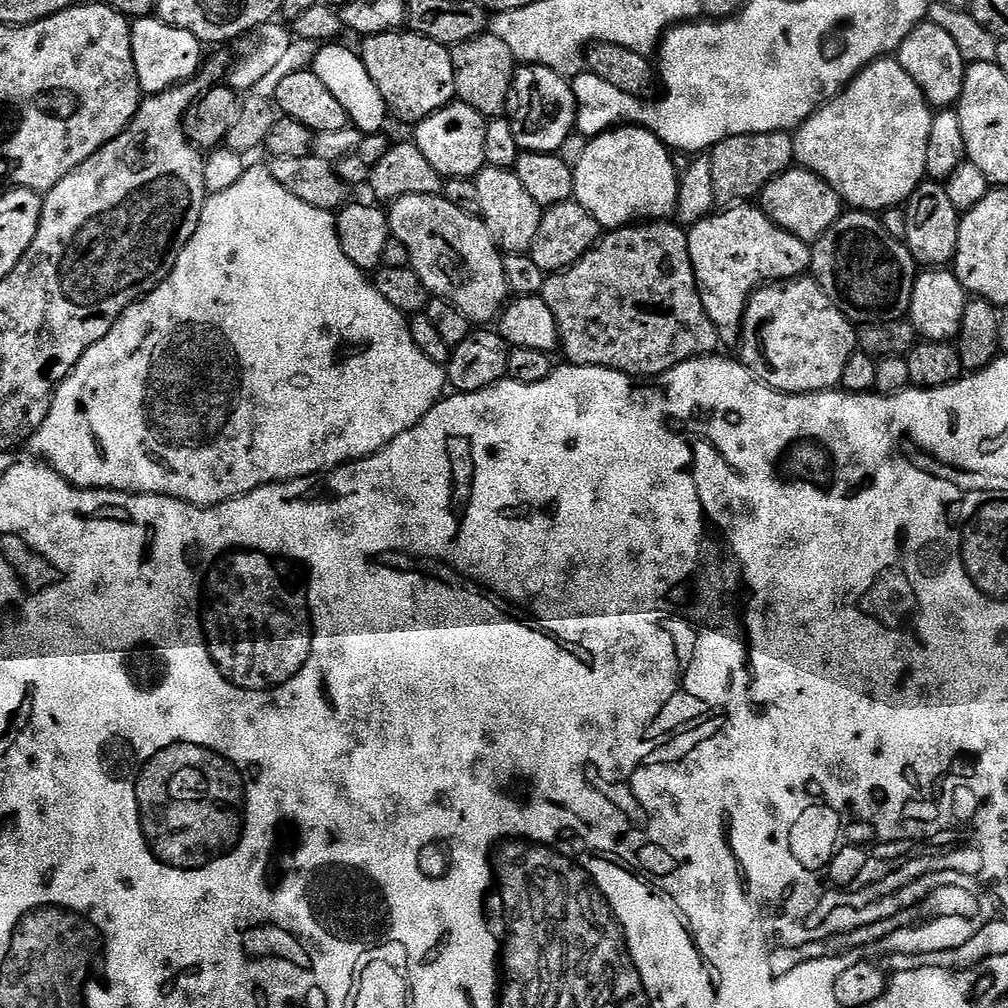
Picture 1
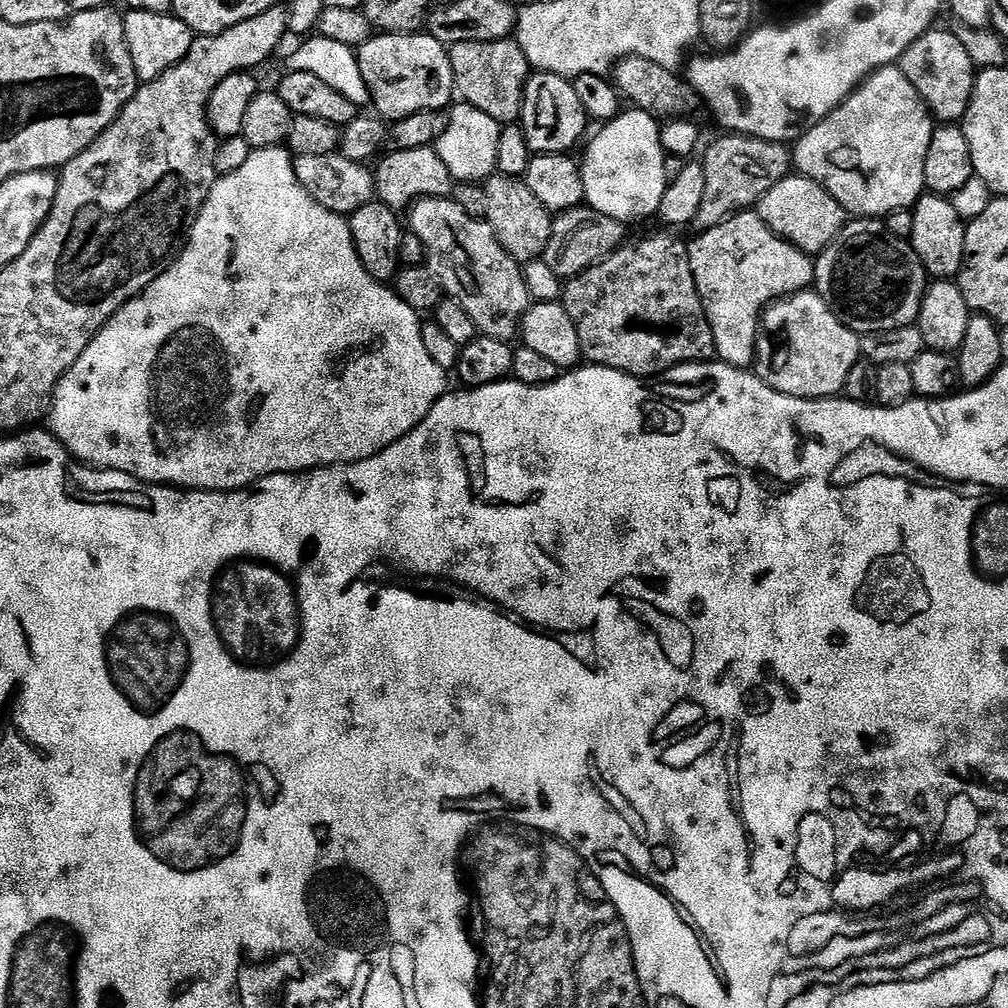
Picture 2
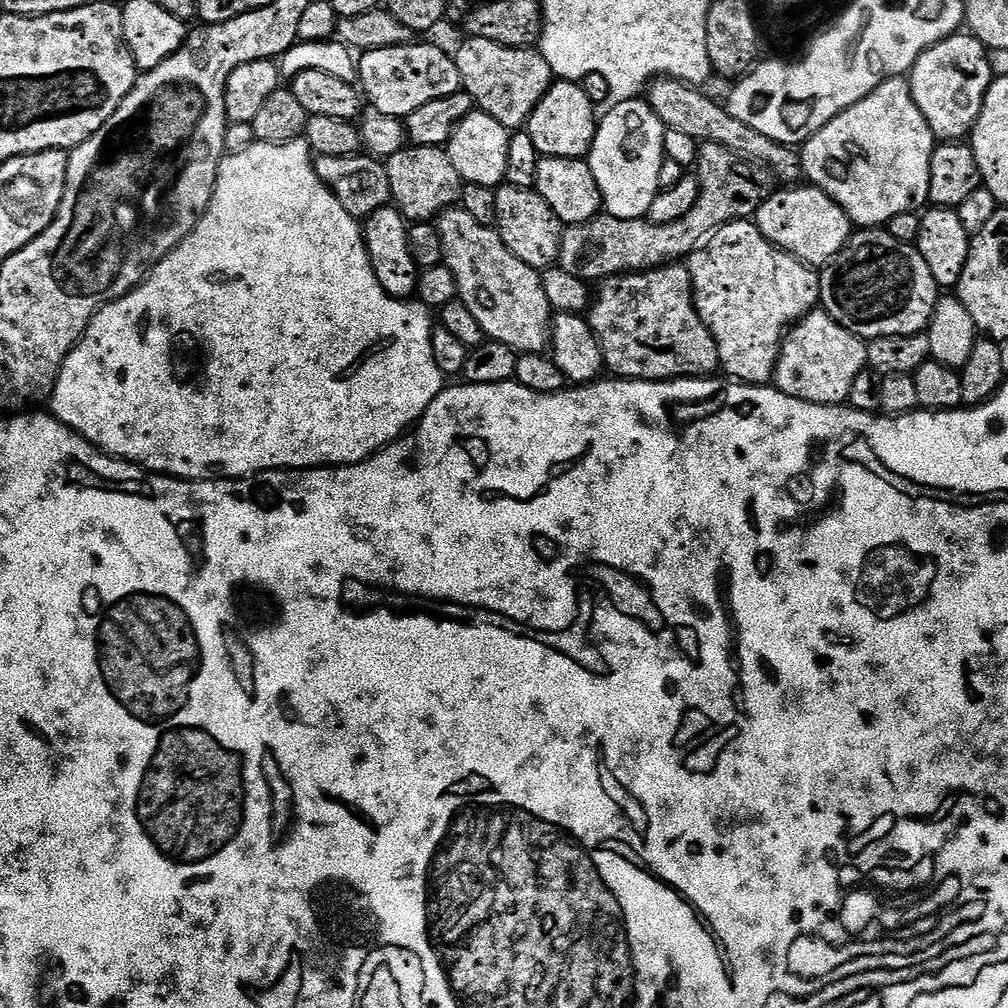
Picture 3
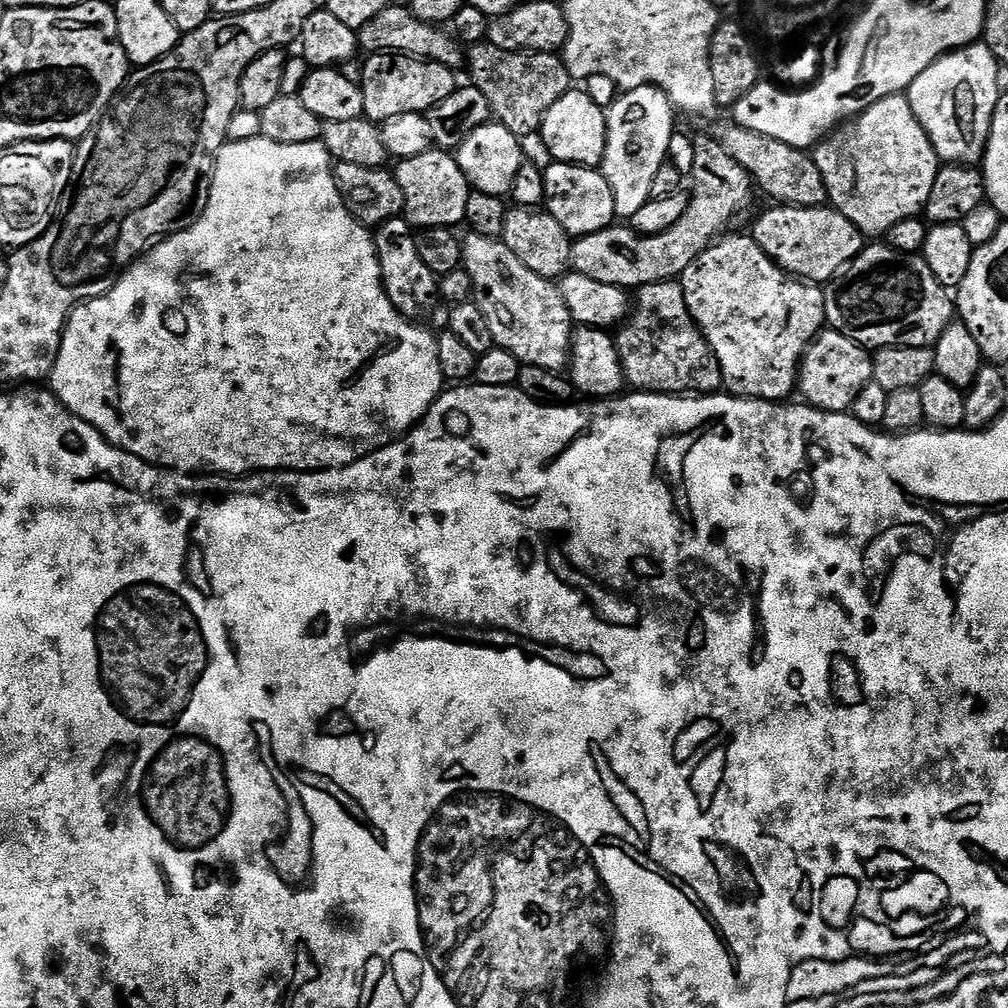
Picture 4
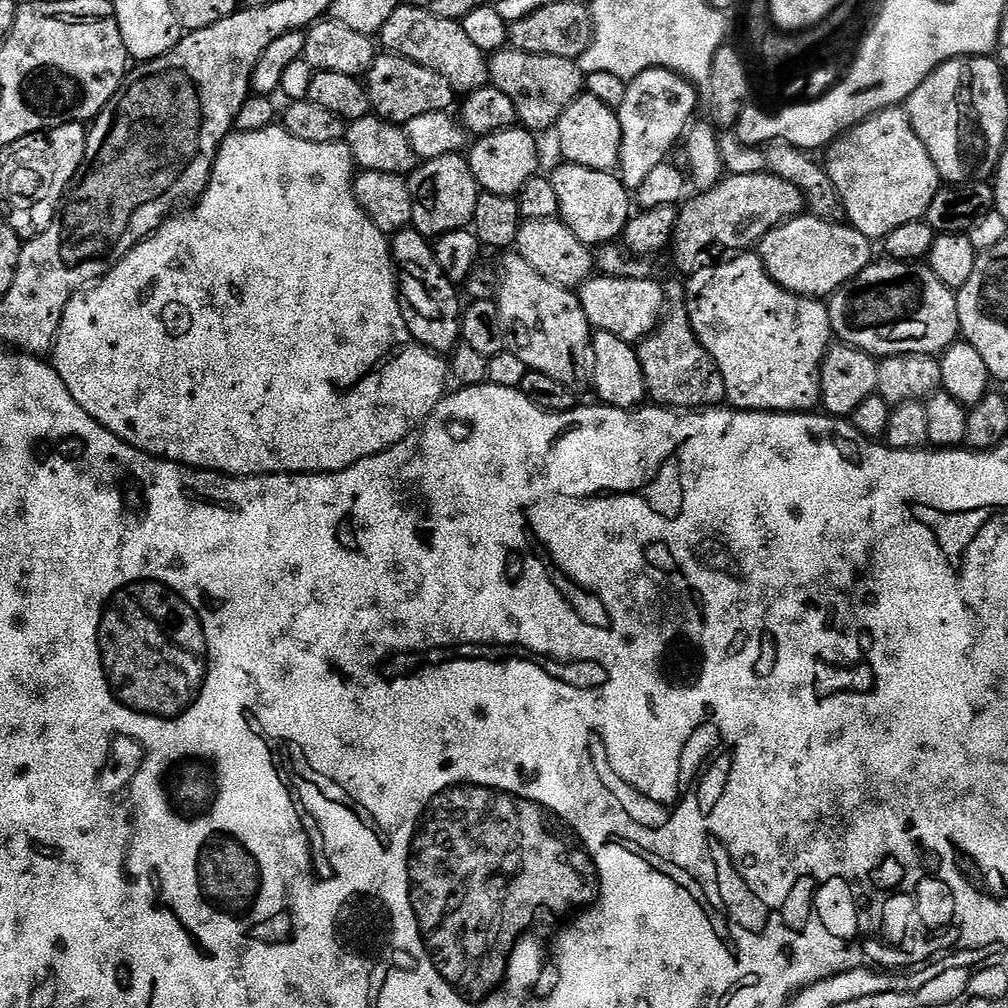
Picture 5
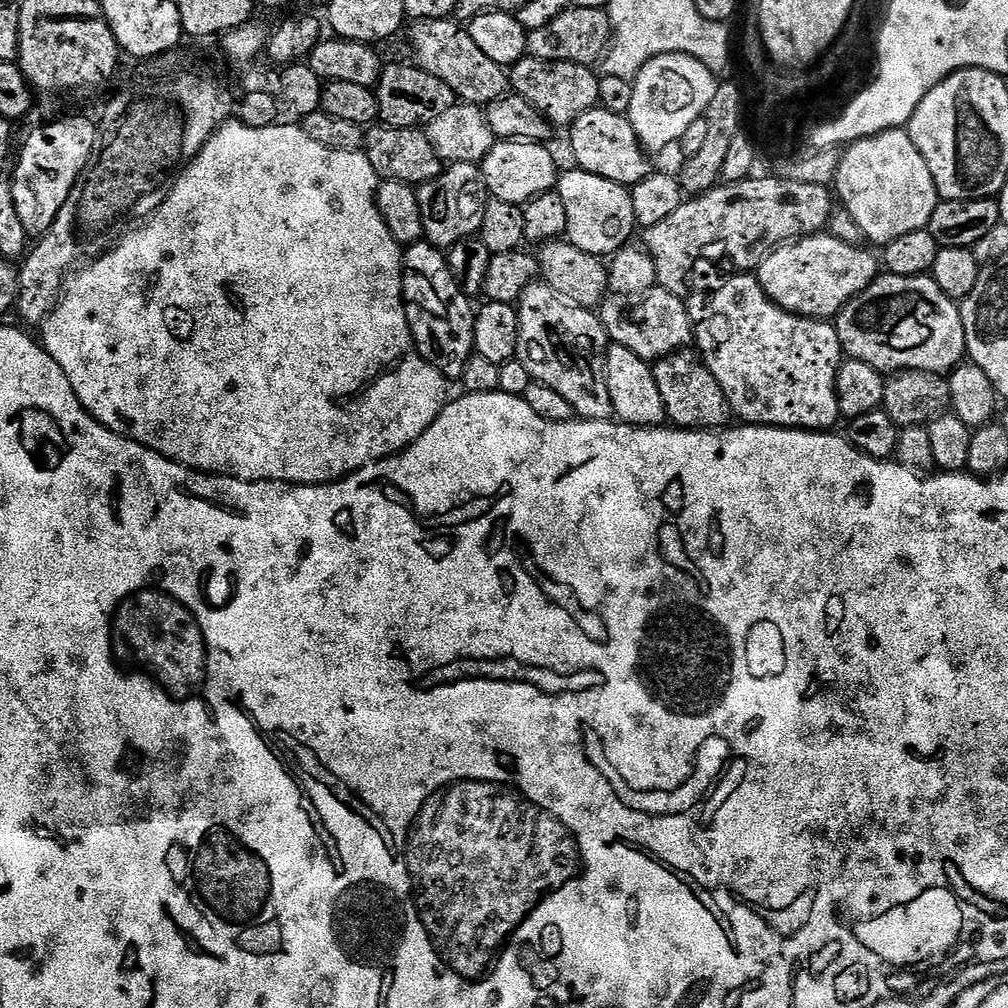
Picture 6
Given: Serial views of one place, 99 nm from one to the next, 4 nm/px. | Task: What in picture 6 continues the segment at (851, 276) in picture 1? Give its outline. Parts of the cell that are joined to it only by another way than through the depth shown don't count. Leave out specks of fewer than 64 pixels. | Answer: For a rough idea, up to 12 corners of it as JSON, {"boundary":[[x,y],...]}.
{"boundary":[[877,275],[834,317],[845,357],[951,373],[957,301],[931,275]]}

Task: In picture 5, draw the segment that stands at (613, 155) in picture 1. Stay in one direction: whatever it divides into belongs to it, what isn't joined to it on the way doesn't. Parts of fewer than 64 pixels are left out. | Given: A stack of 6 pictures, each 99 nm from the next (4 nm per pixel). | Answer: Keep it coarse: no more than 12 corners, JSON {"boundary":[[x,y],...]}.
{"boundary":[[668,68],[635,76],[618,109],[619,175],[637,190],[696,112]]}

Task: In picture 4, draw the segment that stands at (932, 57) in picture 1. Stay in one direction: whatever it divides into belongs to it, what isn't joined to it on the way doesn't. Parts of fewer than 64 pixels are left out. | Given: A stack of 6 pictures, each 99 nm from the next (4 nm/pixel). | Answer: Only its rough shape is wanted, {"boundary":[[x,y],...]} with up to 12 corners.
{"boundary":[[983,42],[908,88],[948,166],[983,161],[1002,65]]}

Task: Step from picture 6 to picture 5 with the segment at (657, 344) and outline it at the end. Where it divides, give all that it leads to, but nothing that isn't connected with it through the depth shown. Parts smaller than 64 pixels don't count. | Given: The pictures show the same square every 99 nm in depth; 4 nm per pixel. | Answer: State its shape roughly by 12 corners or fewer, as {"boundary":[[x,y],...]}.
{"boundary":[[593,274],[578,289],[596,332],[639,345],[660,327],[665,285]]}

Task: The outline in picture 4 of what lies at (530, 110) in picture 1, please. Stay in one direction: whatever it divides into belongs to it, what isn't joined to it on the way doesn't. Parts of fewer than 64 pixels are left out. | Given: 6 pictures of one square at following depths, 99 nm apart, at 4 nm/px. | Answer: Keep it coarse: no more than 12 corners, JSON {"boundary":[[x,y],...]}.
{"boundary":[[588,92],[546,110],[538,136],[557,164],[600,168],[608,117]]}

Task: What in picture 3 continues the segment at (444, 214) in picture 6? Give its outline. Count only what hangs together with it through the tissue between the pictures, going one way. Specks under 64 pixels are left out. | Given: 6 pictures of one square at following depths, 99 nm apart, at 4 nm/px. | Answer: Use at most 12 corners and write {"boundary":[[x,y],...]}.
{"boundary":[[443,147],[387,157],[392,204],[432,222],[462,181]]}

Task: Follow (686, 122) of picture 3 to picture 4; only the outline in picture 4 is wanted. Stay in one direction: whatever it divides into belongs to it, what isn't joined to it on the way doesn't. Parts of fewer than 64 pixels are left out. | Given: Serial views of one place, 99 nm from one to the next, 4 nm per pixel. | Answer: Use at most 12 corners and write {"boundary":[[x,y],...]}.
{"boundary":[[741,124],[716,141],[777,205],[823,207],[815,157]]}

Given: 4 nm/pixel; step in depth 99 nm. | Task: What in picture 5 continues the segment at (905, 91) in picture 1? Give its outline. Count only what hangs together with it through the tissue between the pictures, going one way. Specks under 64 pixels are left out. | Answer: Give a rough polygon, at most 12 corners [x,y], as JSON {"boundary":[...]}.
{"boundary":[[907,111],[828,145],[847,223],[873,242],[942,187]]}

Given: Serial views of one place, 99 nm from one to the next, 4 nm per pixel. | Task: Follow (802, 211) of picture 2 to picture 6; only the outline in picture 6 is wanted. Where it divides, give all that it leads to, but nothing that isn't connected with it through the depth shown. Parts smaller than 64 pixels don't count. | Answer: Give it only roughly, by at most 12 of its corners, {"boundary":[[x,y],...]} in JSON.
{"boundary":[[831,234],[773,248],[764,293],[786,312],[832,318],[878,260]]}

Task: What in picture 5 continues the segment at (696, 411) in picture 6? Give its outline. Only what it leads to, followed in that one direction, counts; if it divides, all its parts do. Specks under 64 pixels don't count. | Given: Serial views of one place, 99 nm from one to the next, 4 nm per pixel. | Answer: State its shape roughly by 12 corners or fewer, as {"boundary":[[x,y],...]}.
{"boundary":[[669,307],[636,353],[653,405],[725,403],[687,307]]}

